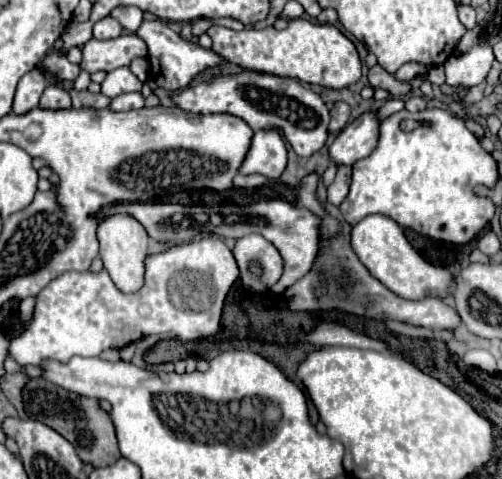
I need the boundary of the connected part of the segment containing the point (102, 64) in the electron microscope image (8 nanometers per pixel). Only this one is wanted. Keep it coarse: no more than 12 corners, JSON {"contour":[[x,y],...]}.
{"contour":[[135,33],[83,47],[81,69],[113,71],[147,55]]}

